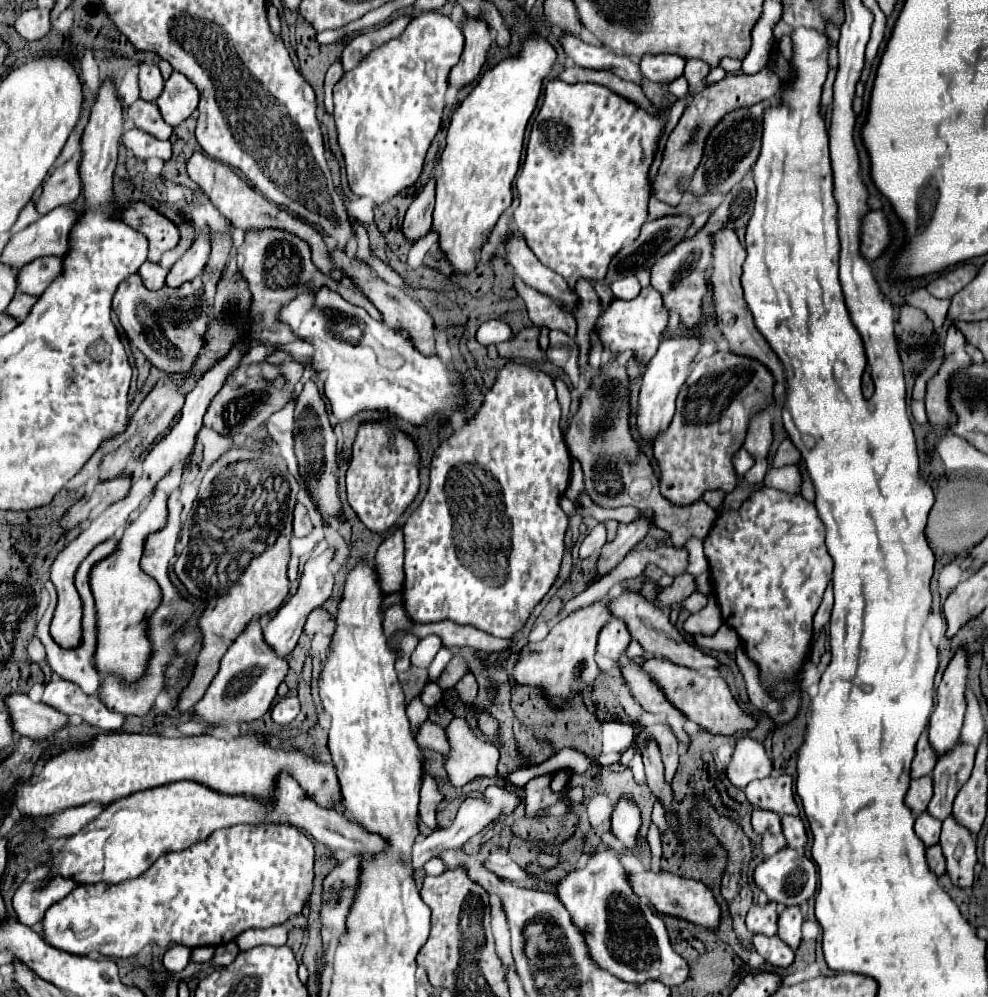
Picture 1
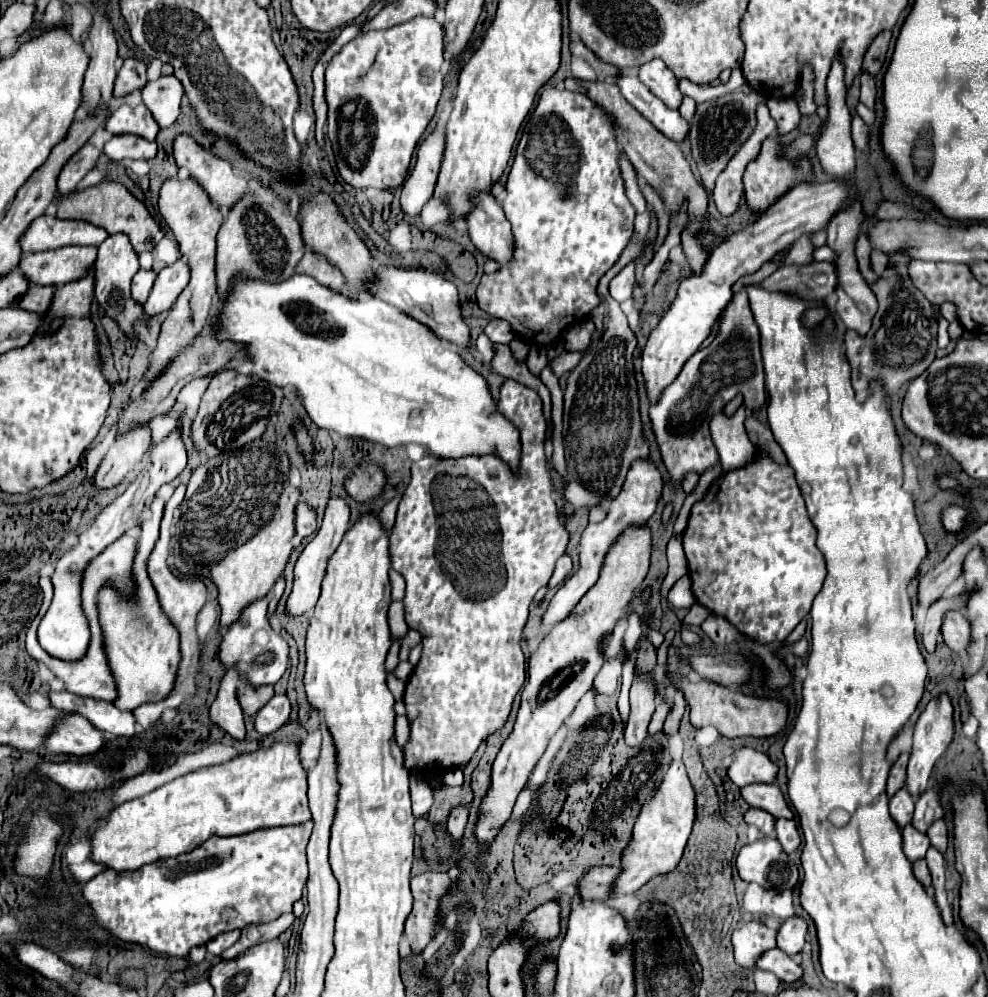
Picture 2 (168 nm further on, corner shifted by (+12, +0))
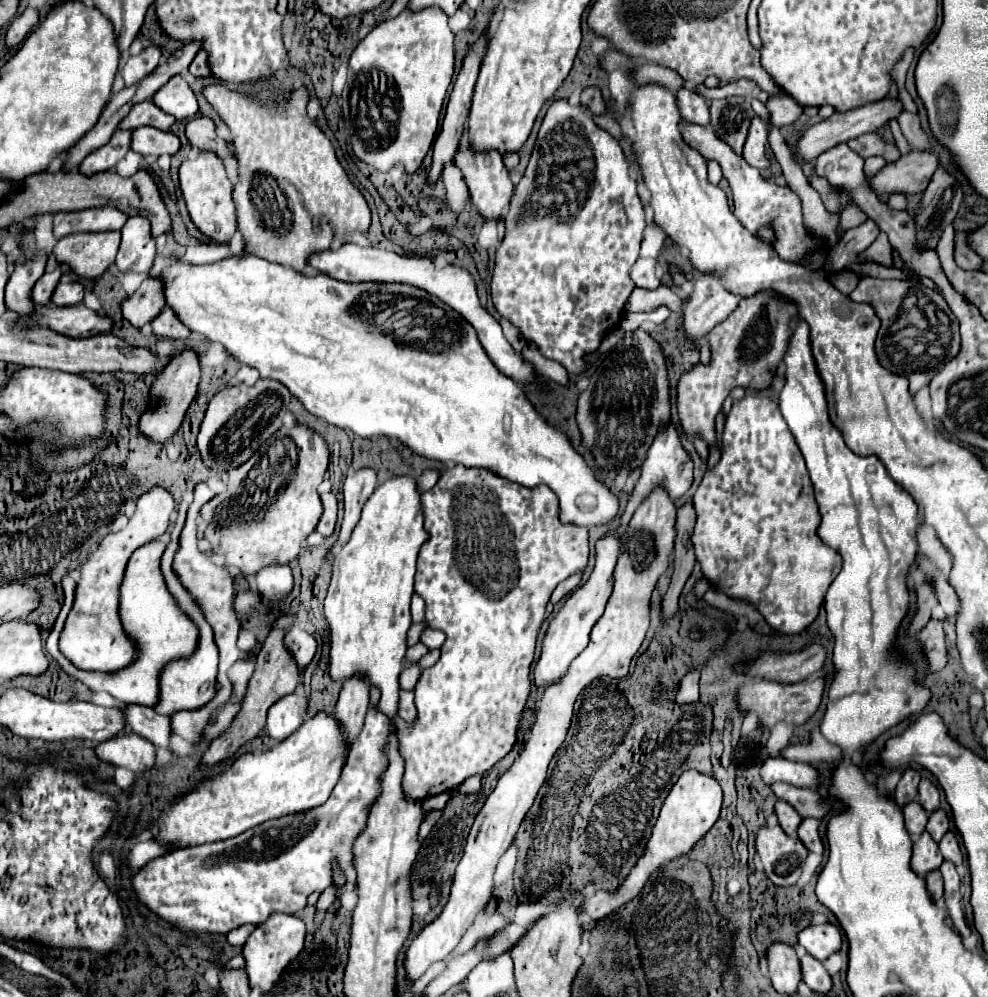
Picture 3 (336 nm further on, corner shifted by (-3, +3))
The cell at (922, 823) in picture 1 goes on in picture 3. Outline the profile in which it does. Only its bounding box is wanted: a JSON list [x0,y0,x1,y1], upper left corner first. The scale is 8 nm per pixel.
[910,833,942,877]

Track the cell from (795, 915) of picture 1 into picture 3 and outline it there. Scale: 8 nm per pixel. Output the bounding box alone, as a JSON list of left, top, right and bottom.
[798,925,842,959]

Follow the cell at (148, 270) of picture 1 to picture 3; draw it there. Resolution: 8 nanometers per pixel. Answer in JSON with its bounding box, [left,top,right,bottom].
[122,277,164,327]

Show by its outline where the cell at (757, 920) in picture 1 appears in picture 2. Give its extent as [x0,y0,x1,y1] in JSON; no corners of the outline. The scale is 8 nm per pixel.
[731,920,775,968]

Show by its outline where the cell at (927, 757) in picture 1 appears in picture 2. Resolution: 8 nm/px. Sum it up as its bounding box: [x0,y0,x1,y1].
[887,752,909,796]

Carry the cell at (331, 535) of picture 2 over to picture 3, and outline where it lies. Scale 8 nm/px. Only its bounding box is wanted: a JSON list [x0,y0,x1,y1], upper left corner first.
[336,467,378,543]

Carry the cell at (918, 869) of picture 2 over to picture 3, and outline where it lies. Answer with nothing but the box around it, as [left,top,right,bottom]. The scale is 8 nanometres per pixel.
[926,871,944,903]

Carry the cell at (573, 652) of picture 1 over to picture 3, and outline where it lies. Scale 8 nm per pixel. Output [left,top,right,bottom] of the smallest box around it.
[404,487,676,981]

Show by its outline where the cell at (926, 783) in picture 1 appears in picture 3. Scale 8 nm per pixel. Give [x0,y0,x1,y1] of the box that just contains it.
[902,801,928,839]

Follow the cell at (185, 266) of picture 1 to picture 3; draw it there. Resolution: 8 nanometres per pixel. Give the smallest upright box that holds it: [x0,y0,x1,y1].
[152,309,190,339]

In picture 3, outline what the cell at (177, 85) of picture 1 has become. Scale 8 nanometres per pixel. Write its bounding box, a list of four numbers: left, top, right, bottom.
[152,75,198,119]

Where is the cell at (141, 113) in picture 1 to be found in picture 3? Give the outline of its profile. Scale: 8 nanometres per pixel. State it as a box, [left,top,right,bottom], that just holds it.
[118,101,176,131]

